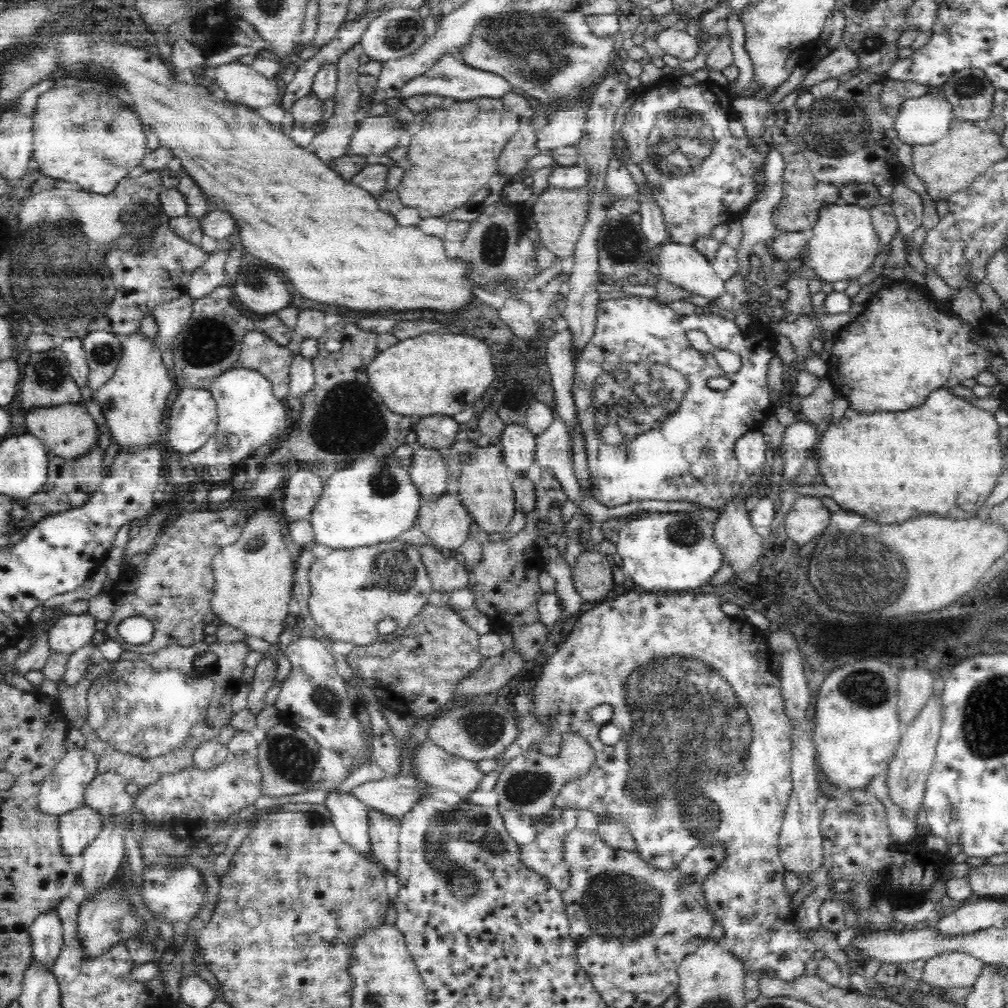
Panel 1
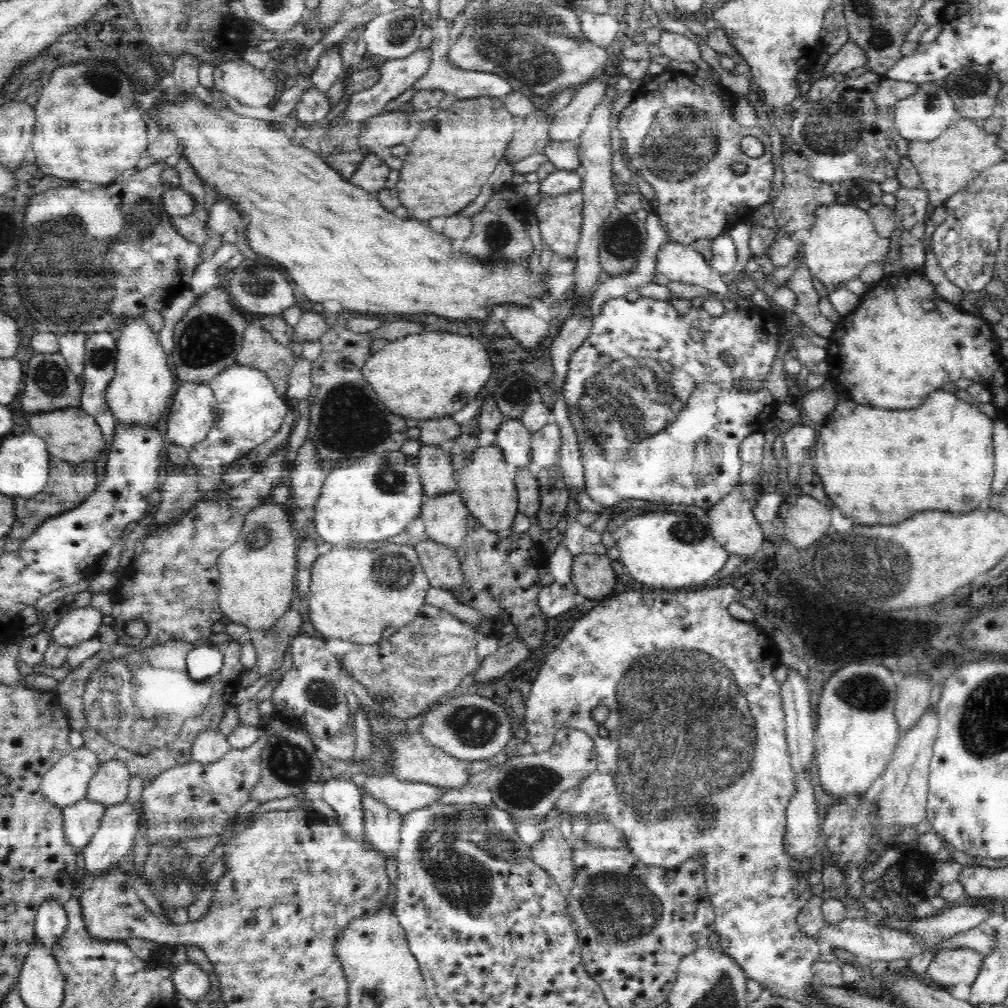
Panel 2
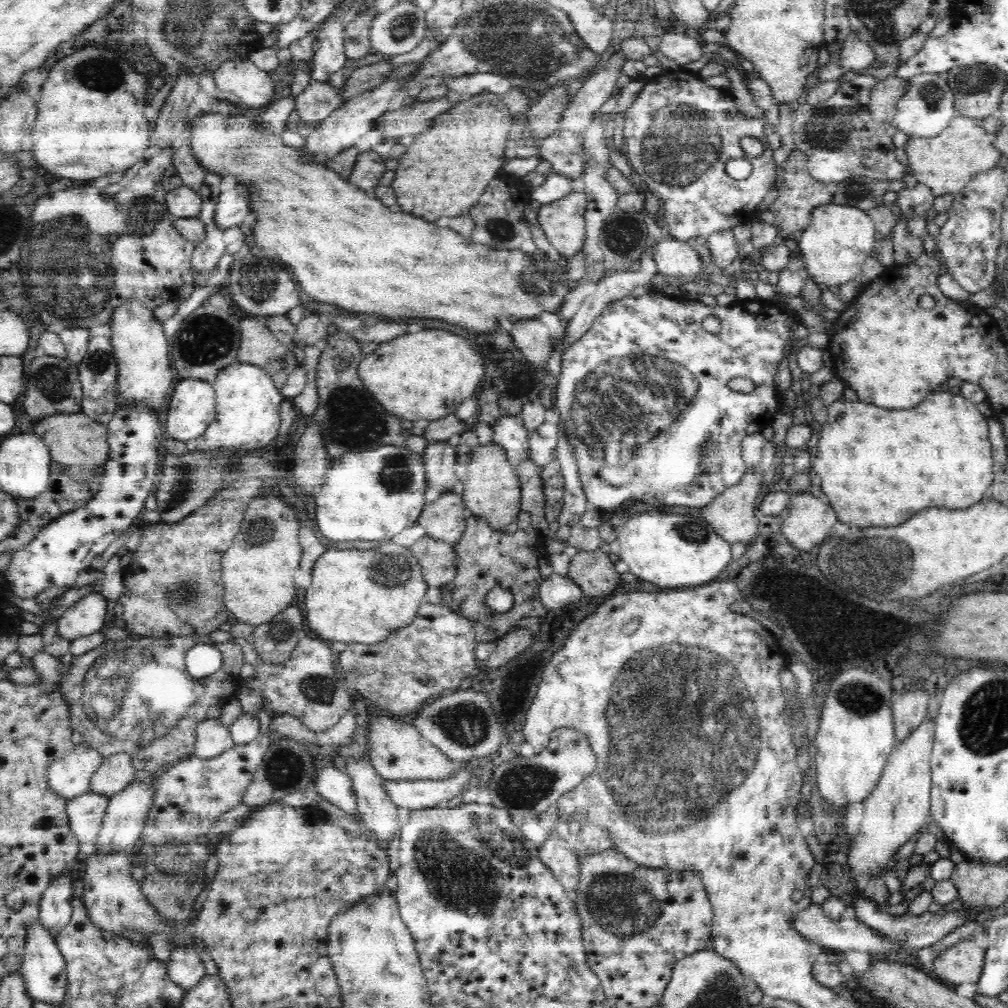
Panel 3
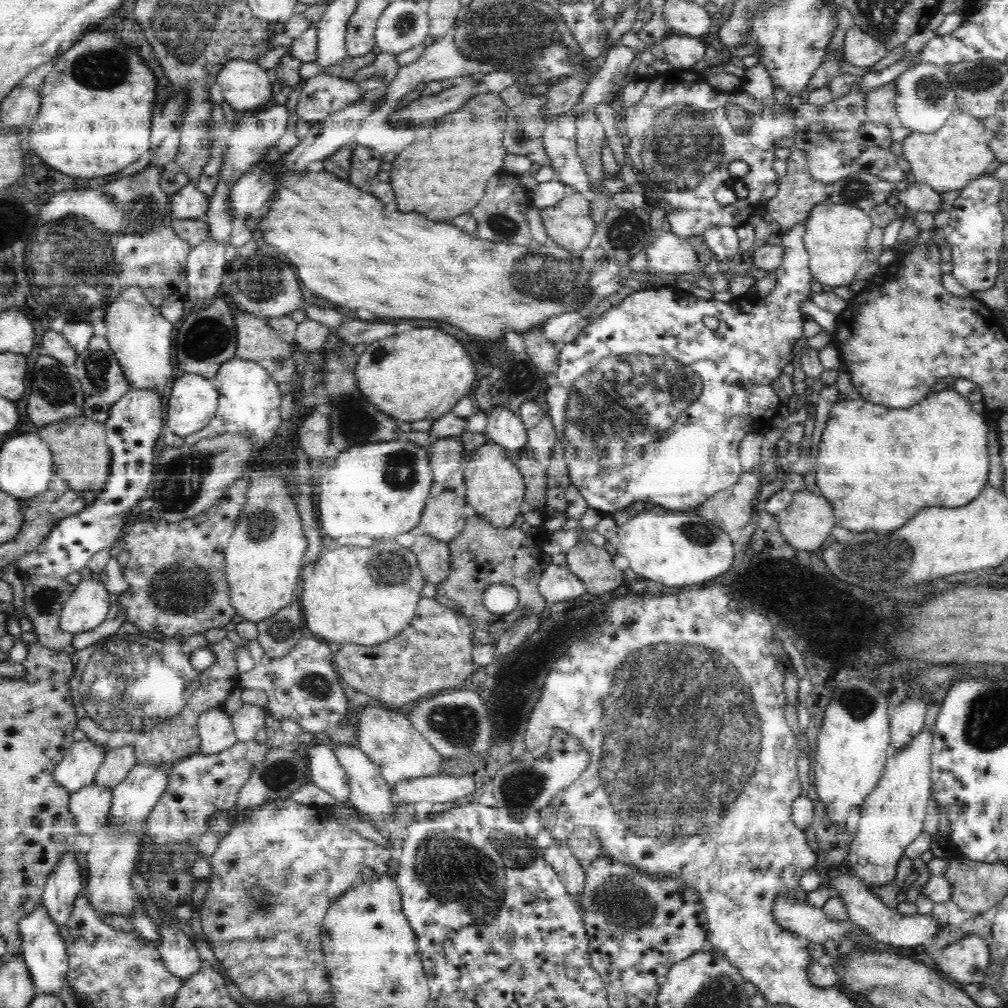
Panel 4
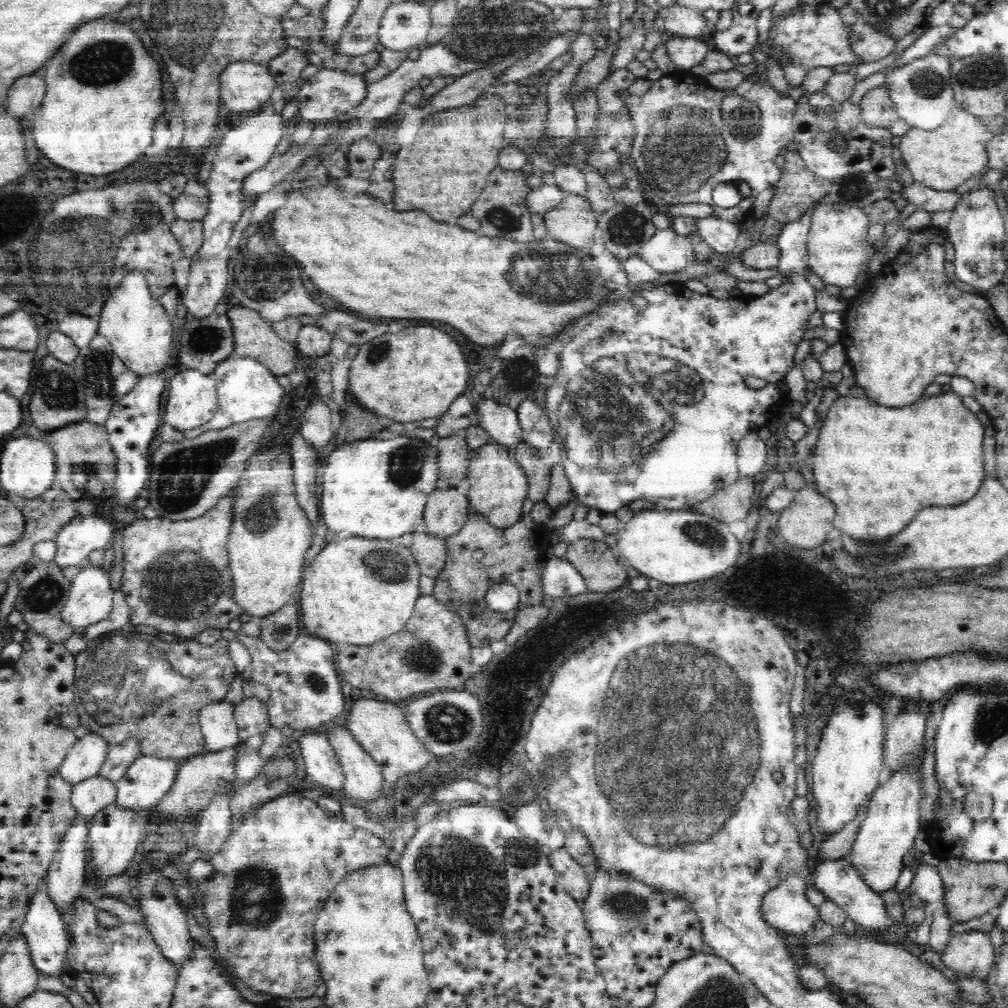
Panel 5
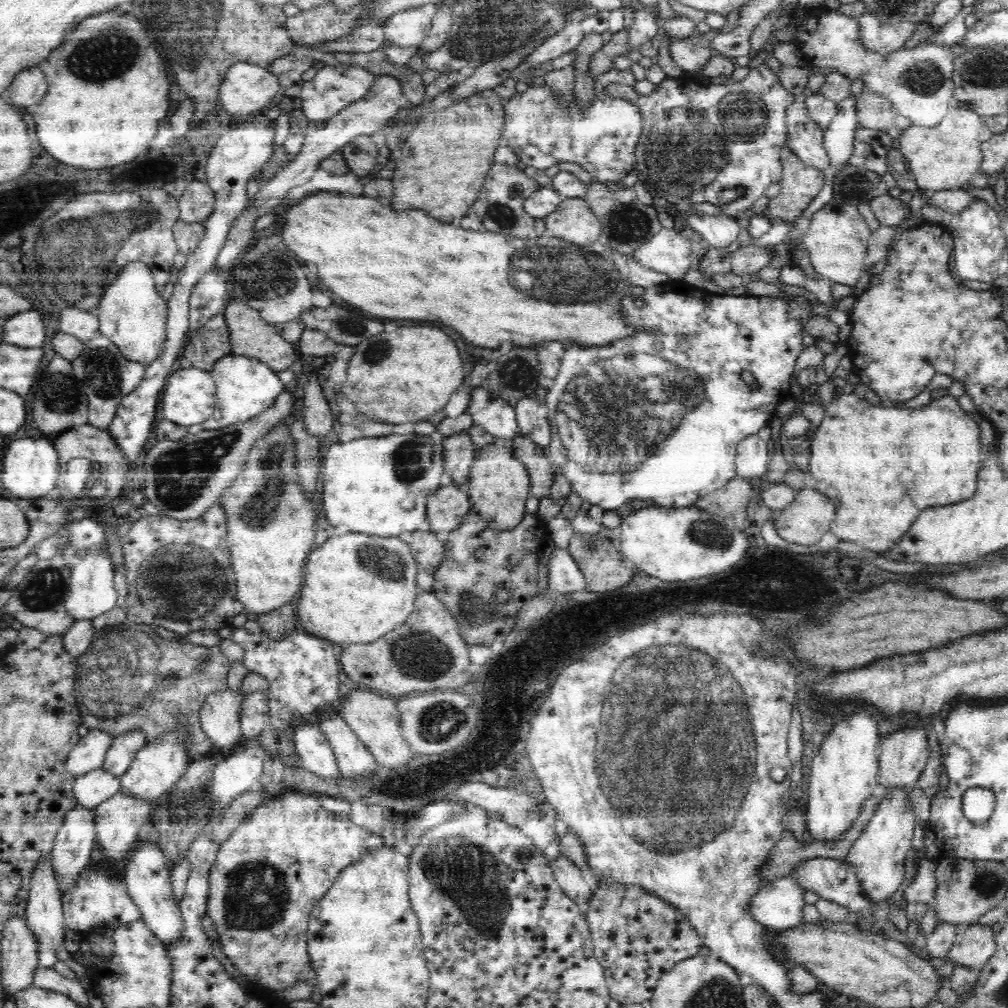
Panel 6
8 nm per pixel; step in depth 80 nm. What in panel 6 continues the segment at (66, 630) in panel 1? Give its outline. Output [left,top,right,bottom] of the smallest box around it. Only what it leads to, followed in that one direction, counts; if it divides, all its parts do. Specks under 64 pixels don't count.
[65,547,119,620]

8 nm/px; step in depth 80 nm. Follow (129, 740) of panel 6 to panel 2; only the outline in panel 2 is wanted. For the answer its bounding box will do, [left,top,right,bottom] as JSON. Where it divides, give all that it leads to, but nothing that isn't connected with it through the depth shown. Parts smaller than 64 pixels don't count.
[85,760,131,808]

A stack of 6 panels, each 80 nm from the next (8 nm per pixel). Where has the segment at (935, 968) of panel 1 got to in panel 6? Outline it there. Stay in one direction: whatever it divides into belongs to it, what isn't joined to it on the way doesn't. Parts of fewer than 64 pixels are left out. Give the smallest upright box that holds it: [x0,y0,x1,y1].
[946,925,997,972]

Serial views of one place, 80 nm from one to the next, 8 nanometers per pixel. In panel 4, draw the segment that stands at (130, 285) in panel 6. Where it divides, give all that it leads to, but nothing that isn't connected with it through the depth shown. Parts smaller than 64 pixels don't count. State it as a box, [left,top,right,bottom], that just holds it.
[104,286,177,392]

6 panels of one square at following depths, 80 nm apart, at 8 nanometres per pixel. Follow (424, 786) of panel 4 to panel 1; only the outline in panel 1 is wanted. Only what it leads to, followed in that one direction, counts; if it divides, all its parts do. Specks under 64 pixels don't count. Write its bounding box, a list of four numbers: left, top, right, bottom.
[351,778,429,819]

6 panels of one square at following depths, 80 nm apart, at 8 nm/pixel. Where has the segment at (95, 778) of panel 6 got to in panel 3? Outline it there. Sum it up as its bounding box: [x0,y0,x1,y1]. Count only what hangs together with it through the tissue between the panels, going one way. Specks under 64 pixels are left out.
[67,791,108,843]

